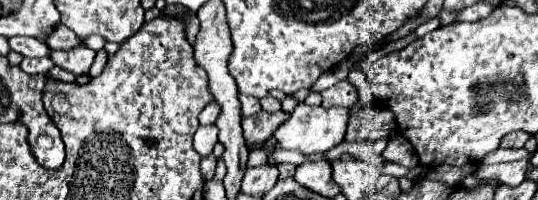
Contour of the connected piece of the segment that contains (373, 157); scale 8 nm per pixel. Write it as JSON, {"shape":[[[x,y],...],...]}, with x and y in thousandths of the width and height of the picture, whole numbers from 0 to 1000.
{"shape":[[[667,705],[667,710],[634,710],[630,730],[623,730],[615,760],[608,760],[604,780],[612,790],[612,810],[619,810],[619,800],[626,800],[626,790],[634,790],[634,770],[647,765],[654,785],[664,790],[667,800],[675,800],[701,840],[708,845],[716,800],[710,775],[701,775],[693,760],[691,735],[686,725],[682,705]]]}

